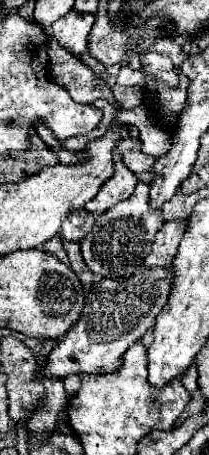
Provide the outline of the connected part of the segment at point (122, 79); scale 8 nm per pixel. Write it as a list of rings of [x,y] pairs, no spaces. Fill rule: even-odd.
[[[121,66],[119,76],[117,76],[117,84],[121,84],[121,86],[139,86],[139,88],[143,88],[143,90],[145,90],[145,86],[147,86],[143,72],[131,70],[129,66]]]

